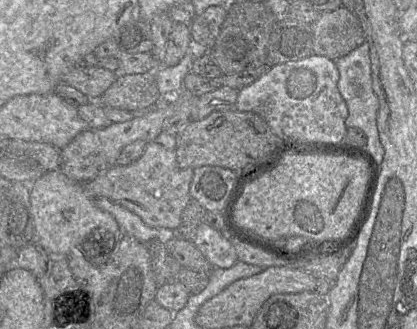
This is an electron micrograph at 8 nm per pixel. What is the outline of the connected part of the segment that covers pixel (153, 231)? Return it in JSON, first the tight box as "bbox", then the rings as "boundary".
{"bbox":[92,197,174,243],"boundary":[[[98,197],[92,199],[95,206],[110,213],[115,218],[121,233],[124,235],[142,243],[147,243],[153,239],[167,240],[174,238],[172,230],[149,226],[138,215],[108,198]]]}

